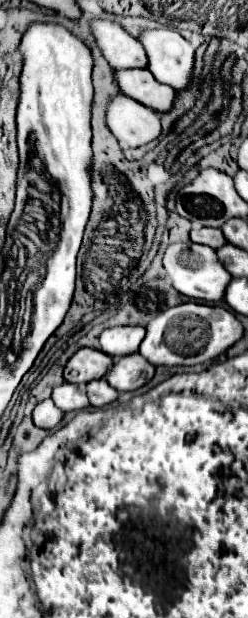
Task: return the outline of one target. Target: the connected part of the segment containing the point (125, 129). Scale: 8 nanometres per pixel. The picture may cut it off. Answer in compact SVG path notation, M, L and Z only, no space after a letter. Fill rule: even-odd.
M117 95L107 107L107 125L121 147L141 147L161 137L159 115L127 95Z

